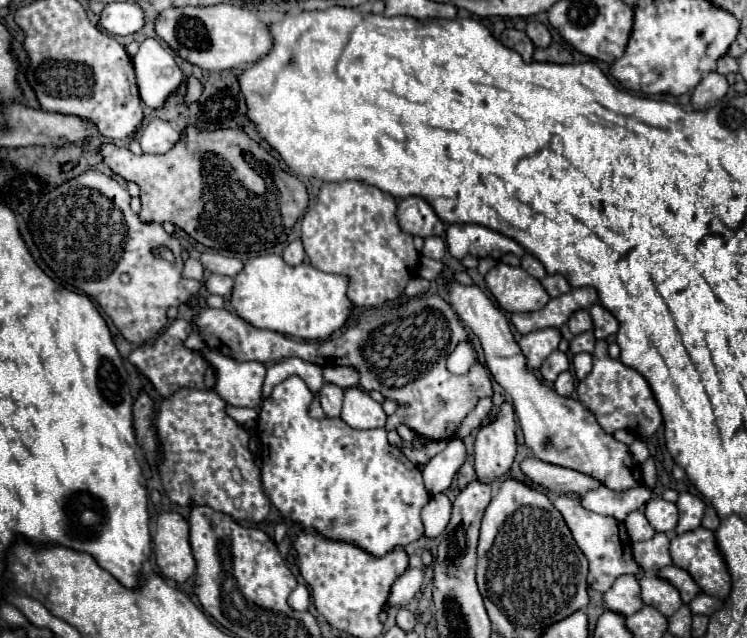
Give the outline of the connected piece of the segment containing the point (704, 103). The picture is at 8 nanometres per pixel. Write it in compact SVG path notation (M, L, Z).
M711 71L695 87L695 91L691 95L691 103L693 103L695 109L701 109L703 111L705 107L711 107L719 99L723 99L725 93L727 93L727 89L729 89L729 85L727 85L725 75L719 75L719 73Z

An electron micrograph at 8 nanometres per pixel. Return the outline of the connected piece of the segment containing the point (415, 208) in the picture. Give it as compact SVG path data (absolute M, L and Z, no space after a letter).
M405 197L397 205L397 221L401 231L419 237L443 235L445 223L437 217L433 207L421 197Z

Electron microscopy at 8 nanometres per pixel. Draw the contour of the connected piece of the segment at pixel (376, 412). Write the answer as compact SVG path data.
M351 387L345 389L341 419L353 429L377 429L377 427L385 427L387 415L381 403L373 401L367 391L359 387Z

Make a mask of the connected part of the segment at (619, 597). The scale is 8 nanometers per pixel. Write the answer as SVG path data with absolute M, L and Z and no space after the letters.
M621 575L603 595L603 607L623 617L637 613L643 607L639 581L633 575Z

